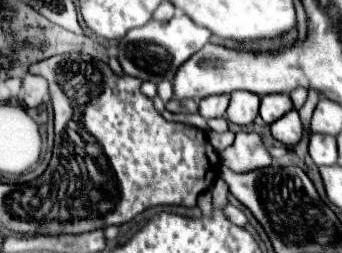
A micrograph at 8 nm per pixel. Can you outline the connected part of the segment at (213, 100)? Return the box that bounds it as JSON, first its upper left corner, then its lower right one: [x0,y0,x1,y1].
[198,94,228,120]

